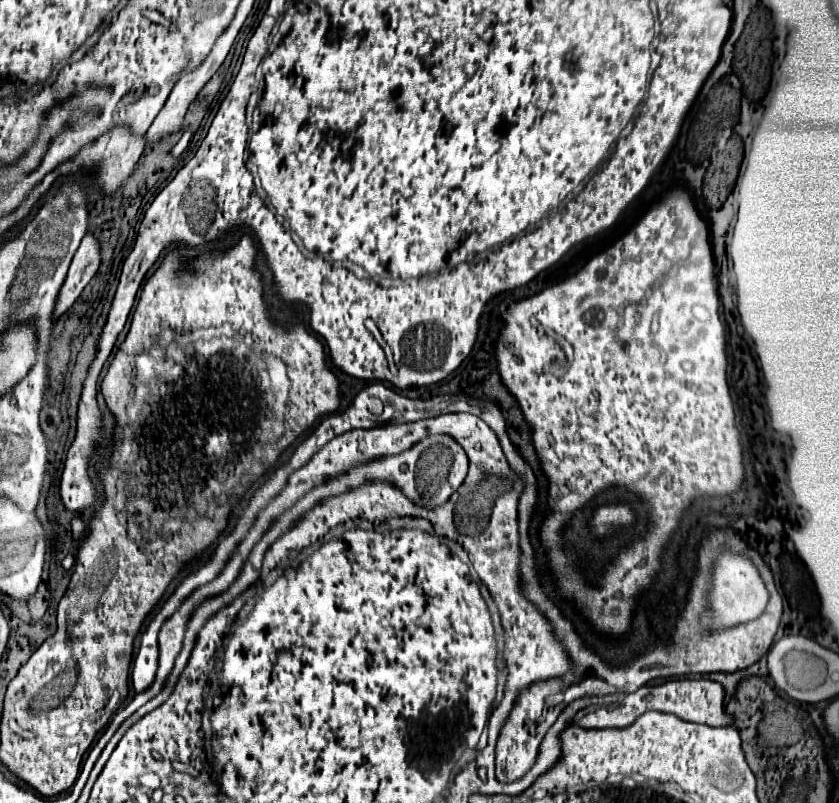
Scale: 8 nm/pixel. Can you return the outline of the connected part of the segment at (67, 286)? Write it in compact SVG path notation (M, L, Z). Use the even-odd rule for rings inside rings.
M88 233L72 259L68 277L60 289L60 299L56 299L56 313L52 313L54 323L58 321L60 315L64 315L74 305L74 301L80 297L82 289L96 275L98 265L100 265L100 245L98 245L98 239Z

